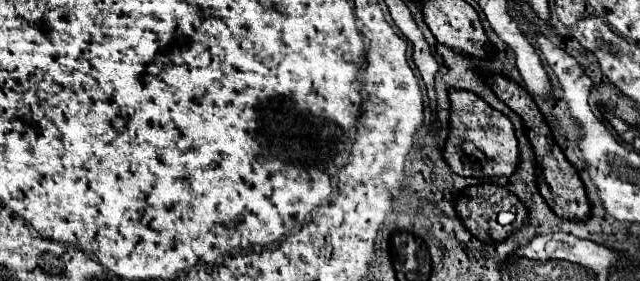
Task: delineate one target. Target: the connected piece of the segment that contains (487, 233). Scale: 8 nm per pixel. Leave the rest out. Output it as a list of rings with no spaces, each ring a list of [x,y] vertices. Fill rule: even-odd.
[[[490,184],[470,186],[470,188],[462,190],[462,192],[458,194],[458,198],[454,198],[454,208],[458,210],[458,218],[462,220],[462,224],[466,226],[466,230],[468,230],[474,238],[478,238],[478,240],[482,240],[482,242],[486,242],[486,244],[488,244],[488,242],[494,244],[494,242],[506,240],[506,238],[512,234],[512,230],[520,228],[520,226],[524,224],[524,220],[526,220],[526,208],[522,206],[522,202],[520,202],[512,192],[506,192],[502,186],[490,186]],[[502,210],[508,210],[508,212],[516,214],[516,220],[514,220],[510,226],[500,226],[500,224],[496,222],[496,216],[498,216],[498,212],[502,212]]]

